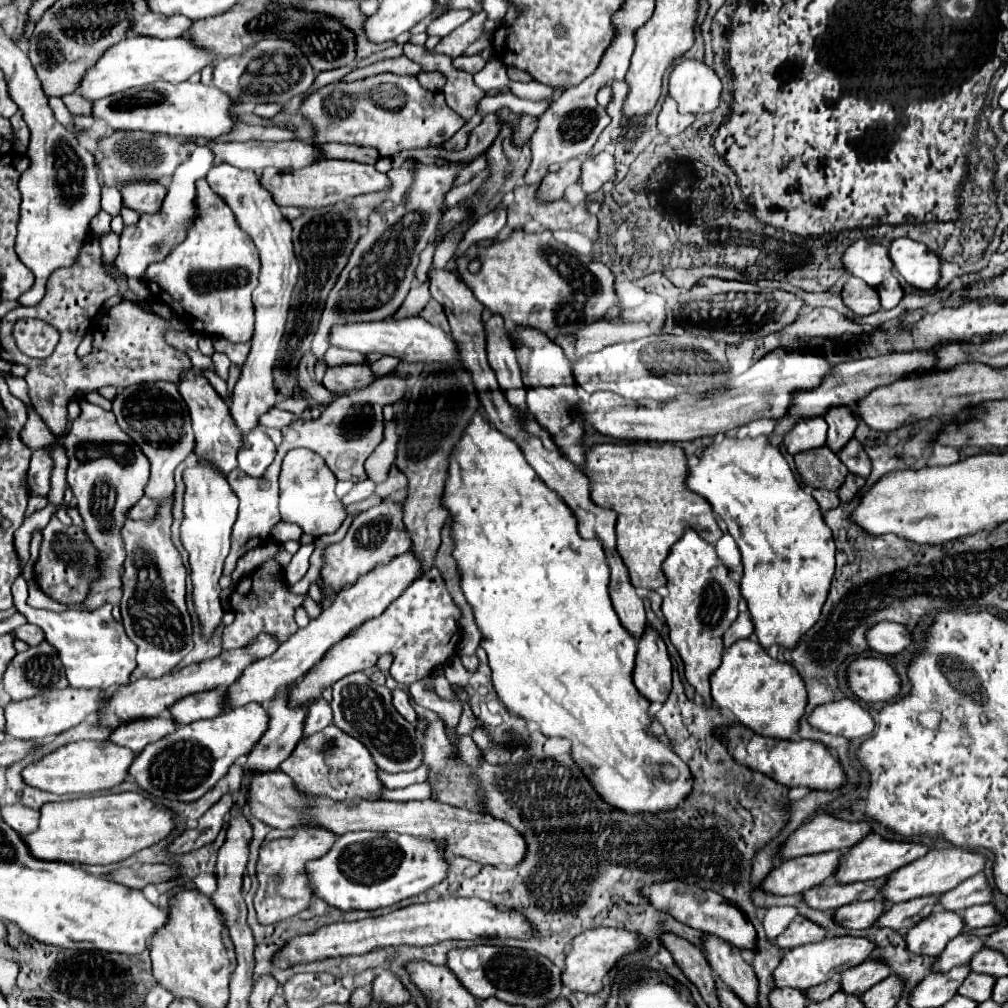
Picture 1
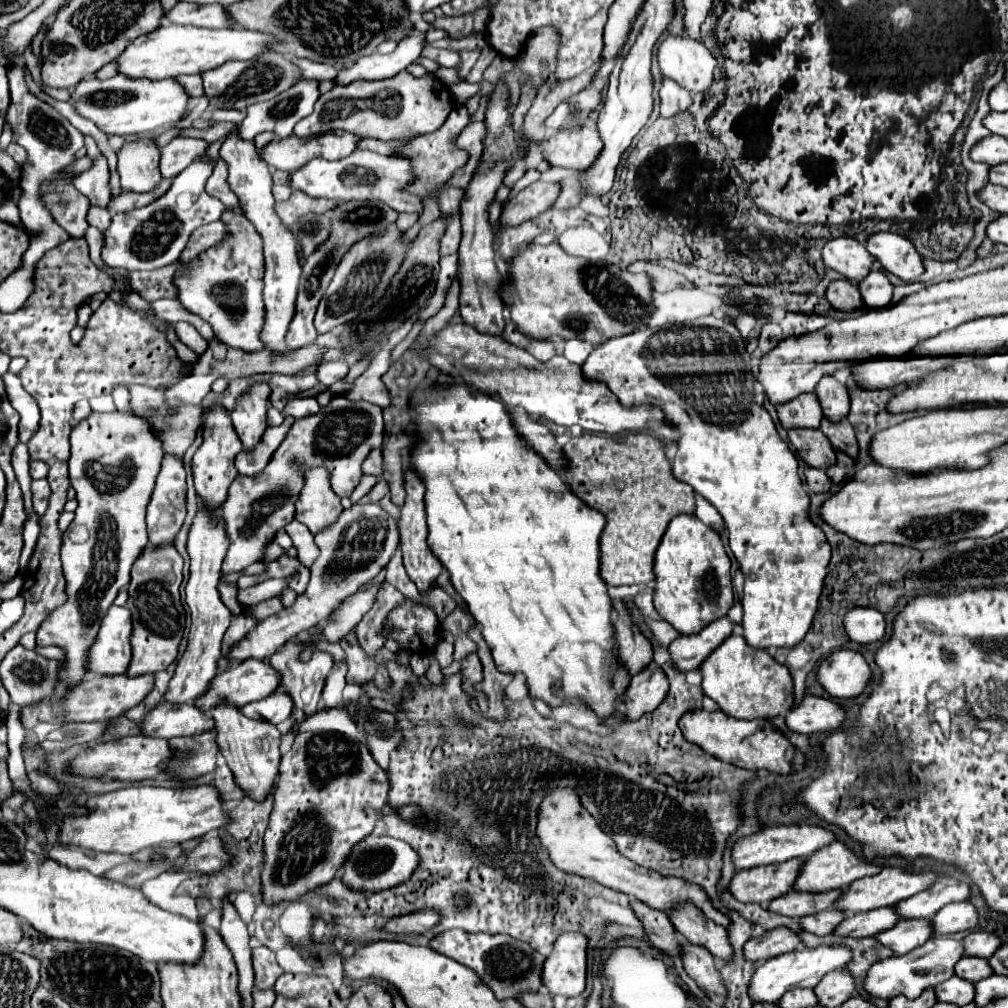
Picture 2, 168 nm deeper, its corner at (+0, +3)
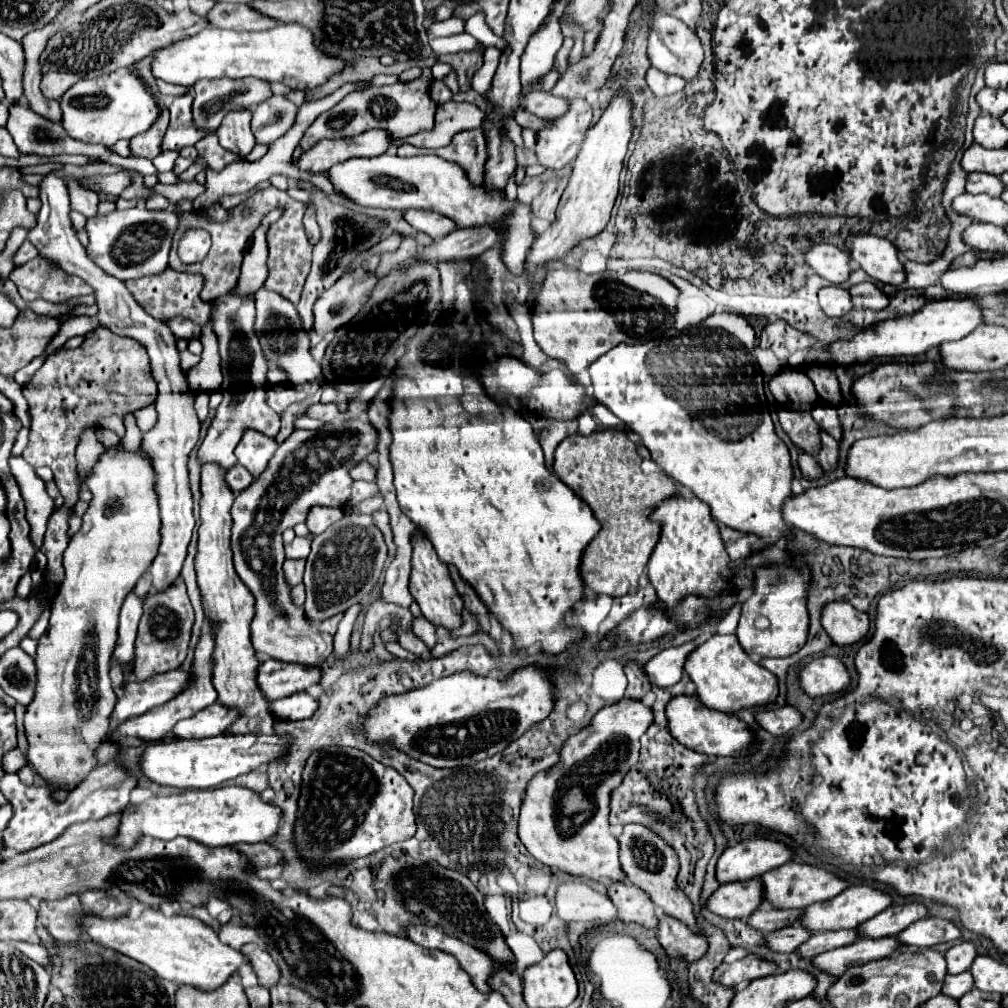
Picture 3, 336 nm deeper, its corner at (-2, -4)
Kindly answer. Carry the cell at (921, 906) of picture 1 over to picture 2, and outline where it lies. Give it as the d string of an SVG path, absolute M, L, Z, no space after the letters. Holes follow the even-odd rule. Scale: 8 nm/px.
M894 907L890 909L874 909L874 913L856 913L854 917L848 917L838 925L836 935L850 935L850 937L870 937L878 935L886 929L892 929L900 917L894 913Z

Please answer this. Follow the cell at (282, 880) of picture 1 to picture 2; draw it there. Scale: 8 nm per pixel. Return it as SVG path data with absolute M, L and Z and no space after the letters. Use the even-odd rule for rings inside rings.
M302 731L296 735L292 749L282 755L280 779L274 789L274 809L264 833L264 859L262 859L262 901L276 905L282 901L296 901L298 897L328 885L350 849L362 841L388 803L388 777L386 771L372 759L368 747L360 741L342 737L340 733L312 733Z

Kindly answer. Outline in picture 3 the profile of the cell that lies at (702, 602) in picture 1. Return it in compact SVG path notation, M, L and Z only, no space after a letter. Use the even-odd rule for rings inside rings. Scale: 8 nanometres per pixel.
M676 494L660 502L654 512L656 518L652 522L660 524L660 540L652 550L650 562L646 566L646 576L666 608L676 606L678 600L688 594L712 598L734 588L730 580L732 576L728 572L730 556L724 548L718 526L710 516L708 504L696 496L686 498L684 494Z

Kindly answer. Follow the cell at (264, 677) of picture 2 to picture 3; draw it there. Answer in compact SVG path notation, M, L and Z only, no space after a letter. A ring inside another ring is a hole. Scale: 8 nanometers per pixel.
M266 660L258 668L258 684L266 700L278 700L304 692L308 686L318 684L322 678L322 668L304 668L300 664L284 664L280 660Z

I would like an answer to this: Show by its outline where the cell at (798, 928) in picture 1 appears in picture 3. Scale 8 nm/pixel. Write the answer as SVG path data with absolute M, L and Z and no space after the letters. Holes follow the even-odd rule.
M746 956L742 960L732 962L732 964L720 964L714 972L714 980L718 980L718 984L722 984L722 986L734 988L740 982L764 978L774 972L776 972L776 964L758 960L756 956Z

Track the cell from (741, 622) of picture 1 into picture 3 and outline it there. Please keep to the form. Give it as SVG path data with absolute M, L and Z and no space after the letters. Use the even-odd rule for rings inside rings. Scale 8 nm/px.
M686 642L682 646L662 650L650 662L646 662L642 670L646 672L650 684L652 686L672 686L672 684L676 684L682 676L682 668L684 668L684 662L688 658L688 652L692 652L694 648L696 648L694 642Z

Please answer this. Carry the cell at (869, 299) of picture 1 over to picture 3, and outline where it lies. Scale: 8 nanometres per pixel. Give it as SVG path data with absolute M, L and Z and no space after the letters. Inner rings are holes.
M828 286L828 288L822 288L818 296L822 300L822 310L828 316L842 316L852 310L852 300L848 290L842 290L838 286Z

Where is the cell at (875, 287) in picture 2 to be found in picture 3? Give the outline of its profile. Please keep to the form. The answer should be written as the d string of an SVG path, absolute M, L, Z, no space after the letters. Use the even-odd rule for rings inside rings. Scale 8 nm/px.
M862 282L862 284L856 284L852 286L850 290L850 296L854 300L854 306L856 308L870 308L870 310L882 310L888 306L890 298L872 282Z

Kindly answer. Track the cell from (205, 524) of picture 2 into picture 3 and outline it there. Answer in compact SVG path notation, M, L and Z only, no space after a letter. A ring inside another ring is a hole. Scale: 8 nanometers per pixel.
M210 624L204 626L204 632L202 632L202 638L198 642L198 648L196 648L196 654L194 654L194 668L192 668L192 676L194 676L194 682L180 694L176 696L174 700L170 700L168 704L164 706L158 706L154 710L148 710L146 714L138 716L138 718L132 718L132 720L126 720L122 722L114 732L112 732L112 740L114 742L120 742L120 744L126 744L126 746L144 746L144 744L152 744L152 742L160 742L164 736L168 736L174 728L176 722L188 718L188 716L194 716L196 712L204 710L206 706L214 704L216 702L216 690L212 686L212 652L214 652L214 634L212 634L212 628Z

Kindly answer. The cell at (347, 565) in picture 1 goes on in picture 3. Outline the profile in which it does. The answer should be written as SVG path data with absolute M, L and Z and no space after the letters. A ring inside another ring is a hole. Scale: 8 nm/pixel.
M348 514L322 534L314 536L304 572L306 616L310 620L326 620L338 612L344 612L350 604L364 602L372 588L382 582L386 556L386 542L382 532L372 524L372 516Z

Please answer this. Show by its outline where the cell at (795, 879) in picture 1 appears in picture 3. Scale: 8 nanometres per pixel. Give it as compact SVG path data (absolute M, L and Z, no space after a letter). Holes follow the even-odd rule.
M752 878L746 882L722 884L706 902L712 914L722 918L748 918L762 904L762 882Z

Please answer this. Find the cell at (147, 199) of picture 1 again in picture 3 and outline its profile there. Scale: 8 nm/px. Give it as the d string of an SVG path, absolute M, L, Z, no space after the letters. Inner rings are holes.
M154 94L154 96L156 96L156 102L160 104L160 116L156 118L156 124L152 124L152 128L148 128L148 132L144 132L140 136L134 136L130 140L132 156L156 158L160 154L160 144L162 144L164 132L168 128L168 108L164 106L164 102L158 94Z

